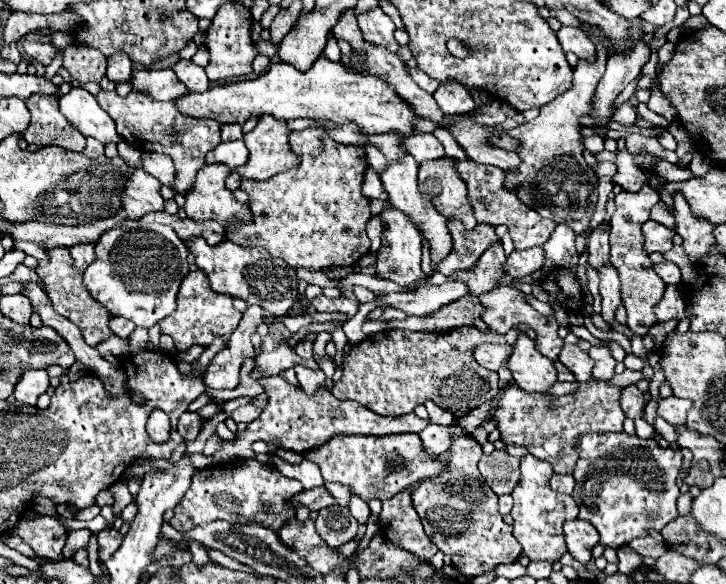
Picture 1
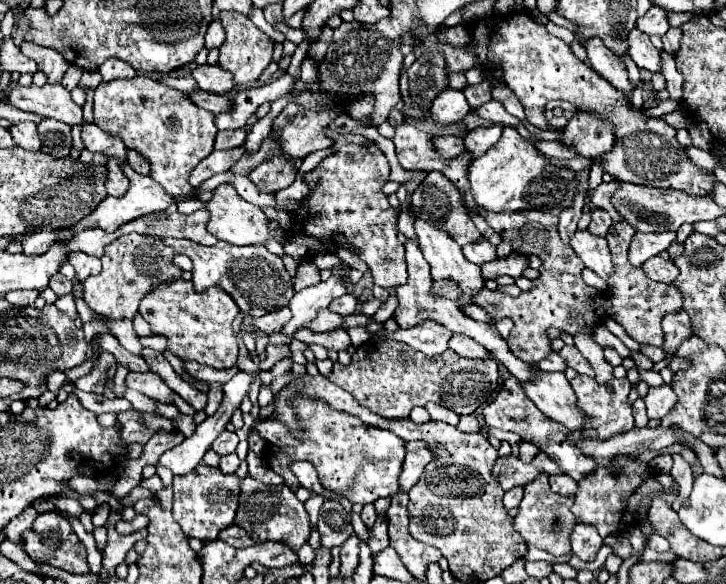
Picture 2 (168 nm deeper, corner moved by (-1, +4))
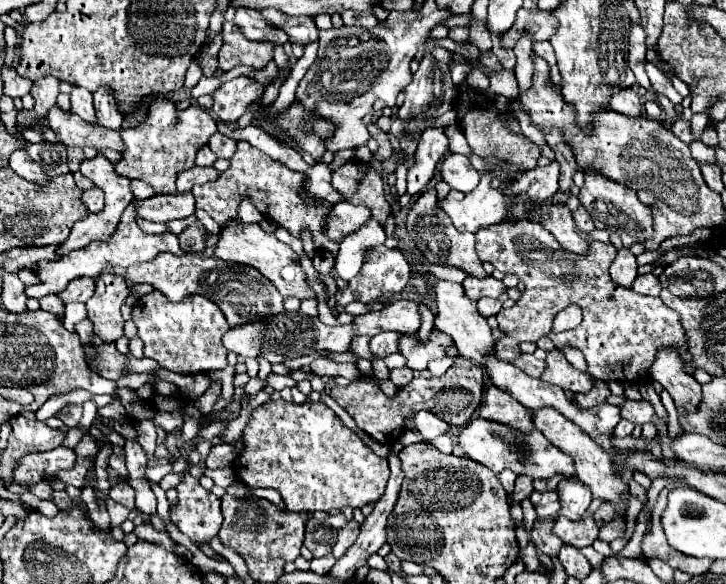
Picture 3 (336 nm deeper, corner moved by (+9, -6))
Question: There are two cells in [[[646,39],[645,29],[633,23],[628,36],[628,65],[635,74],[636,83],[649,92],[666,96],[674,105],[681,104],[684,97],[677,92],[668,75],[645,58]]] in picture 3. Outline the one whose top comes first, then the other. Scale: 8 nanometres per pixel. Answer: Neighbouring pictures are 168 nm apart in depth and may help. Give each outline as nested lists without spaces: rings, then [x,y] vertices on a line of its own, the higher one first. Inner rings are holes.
[[[633,23],[628,36],[628,65],[635,74],[636,83],[653,93],[654,89],[645,68],[646,62],[648,62],[647,58],[645,58],[648,49],[646,39],[645,29],[640,24]]]
[[[646,62],[645,68],[654,92],[666,96],[674,105],[681,104],[684,97],[677,92],[668,75],[652,62]]]

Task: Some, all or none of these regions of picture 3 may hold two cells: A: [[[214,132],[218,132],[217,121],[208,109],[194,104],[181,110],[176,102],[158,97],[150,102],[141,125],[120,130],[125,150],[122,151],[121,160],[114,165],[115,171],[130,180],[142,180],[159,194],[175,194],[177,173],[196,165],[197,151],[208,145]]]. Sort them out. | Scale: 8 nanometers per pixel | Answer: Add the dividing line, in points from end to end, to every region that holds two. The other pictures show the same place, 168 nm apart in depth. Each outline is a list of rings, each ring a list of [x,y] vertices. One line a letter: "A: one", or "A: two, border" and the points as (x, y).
A: one

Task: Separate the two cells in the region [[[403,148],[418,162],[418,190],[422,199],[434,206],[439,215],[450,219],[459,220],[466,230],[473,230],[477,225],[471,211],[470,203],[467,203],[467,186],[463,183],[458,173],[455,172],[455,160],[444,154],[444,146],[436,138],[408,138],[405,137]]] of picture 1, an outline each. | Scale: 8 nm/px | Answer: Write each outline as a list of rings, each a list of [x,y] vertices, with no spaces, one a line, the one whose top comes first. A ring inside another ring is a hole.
[[[405,137],[403,148],[414,157],[418,165],[429,160],[447,157],[444,146],[436,138],[408,138]]]
[[[450,157],[429,160],[419,165],[418,190],[422,199],[434,206],[439,215],[459,220],[466,230],[477,225],[467,203],[467,186],[455,172],[455,160]]]

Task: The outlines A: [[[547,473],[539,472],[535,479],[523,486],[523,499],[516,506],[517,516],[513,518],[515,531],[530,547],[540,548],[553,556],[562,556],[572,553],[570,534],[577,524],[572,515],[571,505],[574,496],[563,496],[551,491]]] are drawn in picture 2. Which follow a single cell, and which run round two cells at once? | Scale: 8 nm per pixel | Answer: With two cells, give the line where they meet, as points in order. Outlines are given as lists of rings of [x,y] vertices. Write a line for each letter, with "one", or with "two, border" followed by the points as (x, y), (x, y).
A: one

